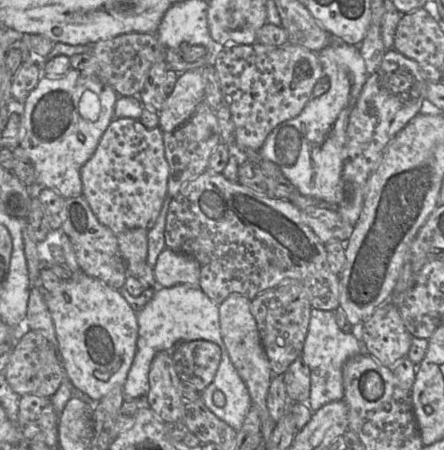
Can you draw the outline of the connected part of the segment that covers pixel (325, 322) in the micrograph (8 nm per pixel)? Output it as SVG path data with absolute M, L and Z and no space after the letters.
M312 308L309 328L303 346L302 357L311 374L311 387L308 402L301 402L313 412L324 405L344 399L342 369L347 360L362 353L360 336L356 332L345 333L336 323L335 311Z

